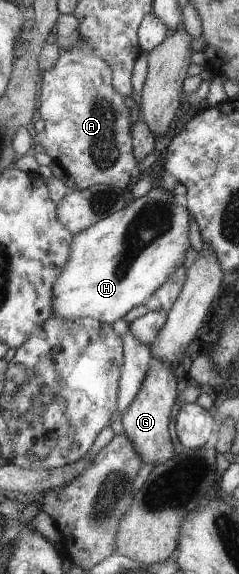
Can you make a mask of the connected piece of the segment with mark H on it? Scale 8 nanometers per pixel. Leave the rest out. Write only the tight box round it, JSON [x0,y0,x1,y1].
[50,182,189,324]

